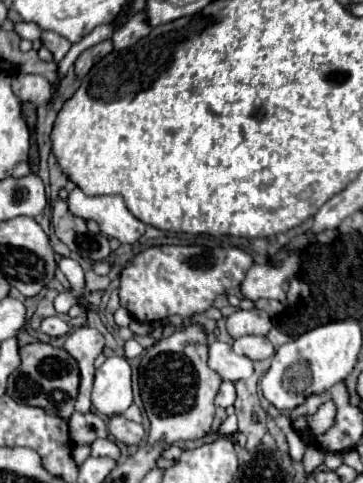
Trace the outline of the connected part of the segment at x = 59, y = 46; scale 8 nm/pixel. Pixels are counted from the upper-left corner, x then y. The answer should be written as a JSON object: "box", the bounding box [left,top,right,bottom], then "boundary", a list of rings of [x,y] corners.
{"box":[41,31,71,61],"boundary":[[[43,31],[41,41],[43,41],[43,45],[53,53],[55,61],[61,61],[63,55],[65,55],[65,53],[69,51],[69,47],[71,47],[71,43],[65,41],[65,37],[61,37],[61,35],[57,35],[57,33],[51,33],[51,31]]]}

